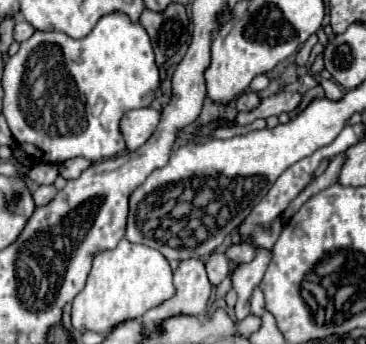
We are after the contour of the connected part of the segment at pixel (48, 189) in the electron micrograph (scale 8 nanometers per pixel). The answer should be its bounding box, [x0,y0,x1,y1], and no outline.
[32,185,56,205]

